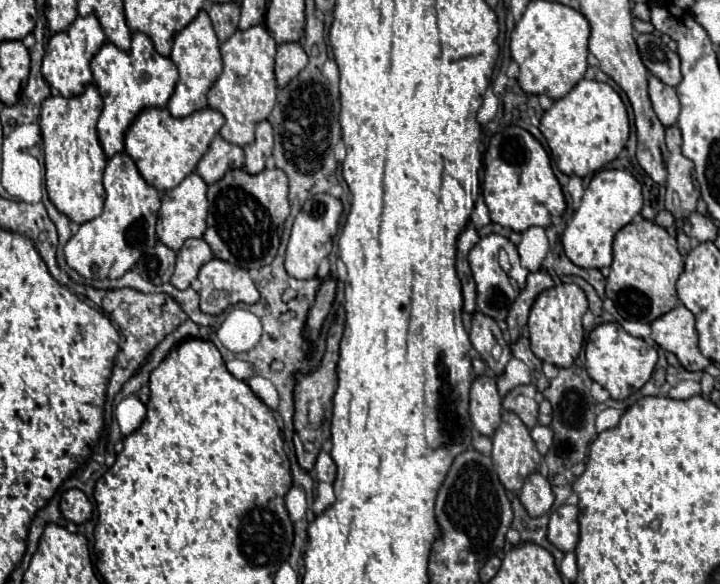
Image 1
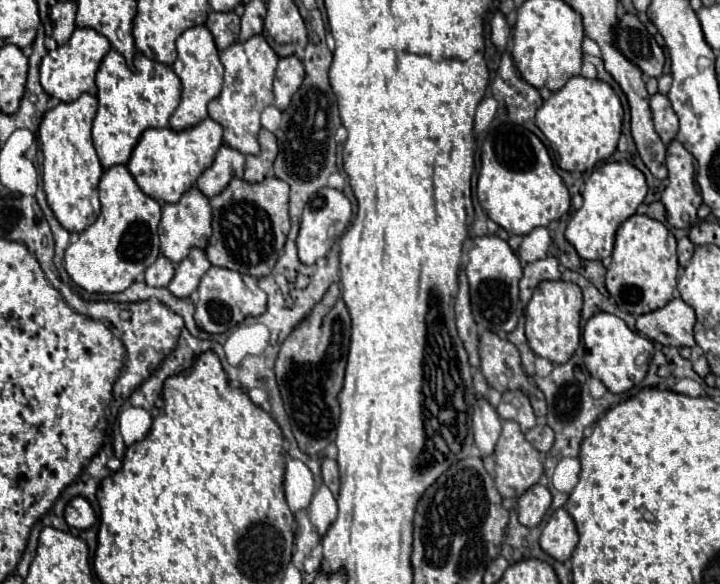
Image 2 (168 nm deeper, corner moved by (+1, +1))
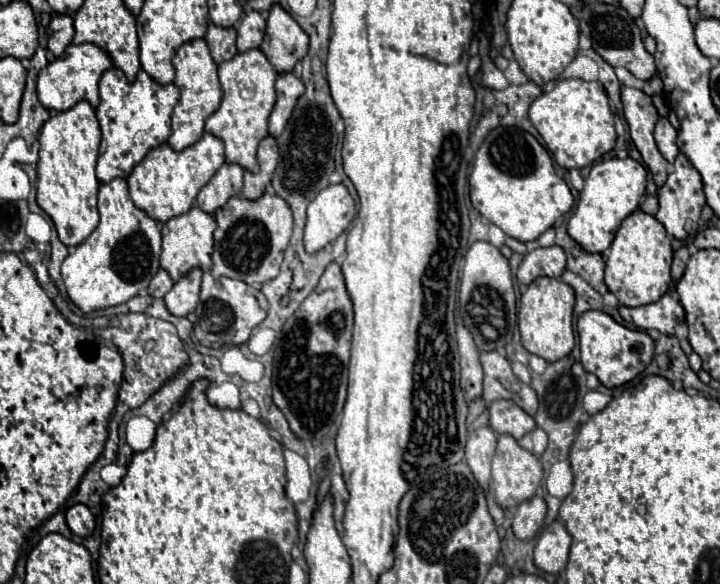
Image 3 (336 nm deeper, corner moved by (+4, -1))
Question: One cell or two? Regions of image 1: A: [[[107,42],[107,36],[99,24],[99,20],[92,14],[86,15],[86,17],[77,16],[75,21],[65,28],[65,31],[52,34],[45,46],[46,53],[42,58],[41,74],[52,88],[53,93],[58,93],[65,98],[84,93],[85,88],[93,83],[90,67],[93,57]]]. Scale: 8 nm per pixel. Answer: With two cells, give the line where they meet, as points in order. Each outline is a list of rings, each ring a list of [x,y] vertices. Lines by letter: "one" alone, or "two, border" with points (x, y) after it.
A: one

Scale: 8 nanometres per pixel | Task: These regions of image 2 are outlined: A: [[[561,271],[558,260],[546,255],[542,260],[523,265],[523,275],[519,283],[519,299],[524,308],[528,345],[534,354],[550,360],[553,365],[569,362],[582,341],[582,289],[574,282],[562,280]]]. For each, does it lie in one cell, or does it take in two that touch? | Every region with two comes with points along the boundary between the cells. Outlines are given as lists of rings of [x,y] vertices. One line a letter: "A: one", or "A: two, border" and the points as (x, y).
A: two, border (560, 279), (542, 281), (533, 290), (524, 308)

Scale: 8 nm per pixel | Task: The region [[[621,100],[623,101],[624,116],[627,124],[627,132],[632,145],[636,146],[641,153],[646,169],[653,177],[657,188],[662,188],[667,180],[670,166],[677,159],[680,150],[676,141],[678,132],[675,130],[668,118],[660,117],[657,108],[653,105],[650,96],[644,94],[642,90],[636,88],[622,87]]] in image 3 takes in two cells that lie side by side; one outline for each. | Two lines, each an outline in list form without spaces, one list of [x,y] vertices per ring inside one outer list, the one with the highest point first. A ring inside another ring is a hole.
[[[622,87],[621,100],[624,107],[623,119],[627,124],[631,143],[641,153],[646,169],[652,175],[657,188],[662,188],[670,167],[655,143],[655,125],[660,119],[657,108],[650,96],[632,87]]]
[[[660,117],[654,130],[655,143],[659,152],[667,160],[669,167],[680,154],[680,150],[676,144],[677,136],[678,132],[671,126],[668,118]]]

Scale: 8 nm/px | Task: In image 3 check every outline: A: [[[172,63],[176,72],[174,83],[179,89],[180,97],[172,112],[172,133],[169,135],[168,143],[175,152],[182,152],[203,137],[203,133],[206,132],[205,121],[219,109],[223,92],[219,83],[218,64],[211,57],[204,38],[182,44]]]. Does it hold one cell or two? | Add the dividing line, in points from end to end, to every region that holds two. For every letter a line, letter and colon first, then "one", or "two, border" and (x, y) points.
A: one

